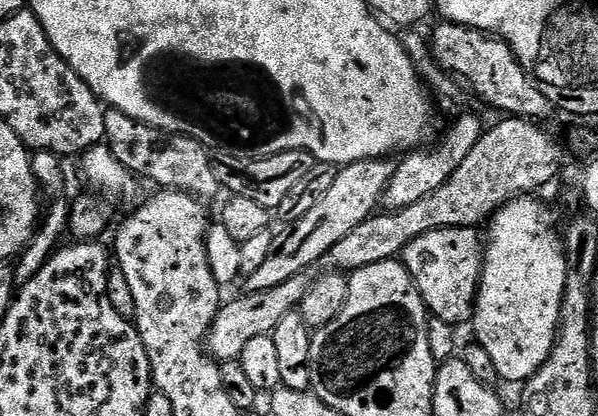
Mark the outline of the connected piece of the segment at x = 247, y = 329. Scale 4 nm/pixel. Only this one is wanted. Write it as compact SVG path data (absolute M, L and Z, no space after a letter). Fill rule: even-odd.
M310 271L298 272L293 274L293 278L289 278L289 282L281 282L281 286L273 286L273 290L247 292L240 300L231 300L228 304L226 301L211 324L211 331L207 333L205 347L208 353L219 362L238 361L248 342L253 342L253 338L271 335L277 322L281 322L281 318L285 318L298 309L311 286L312 279Z

